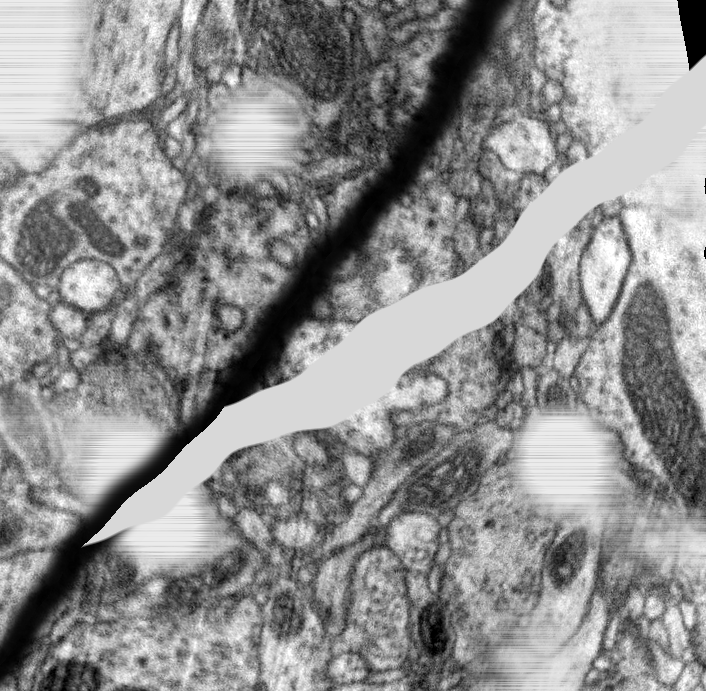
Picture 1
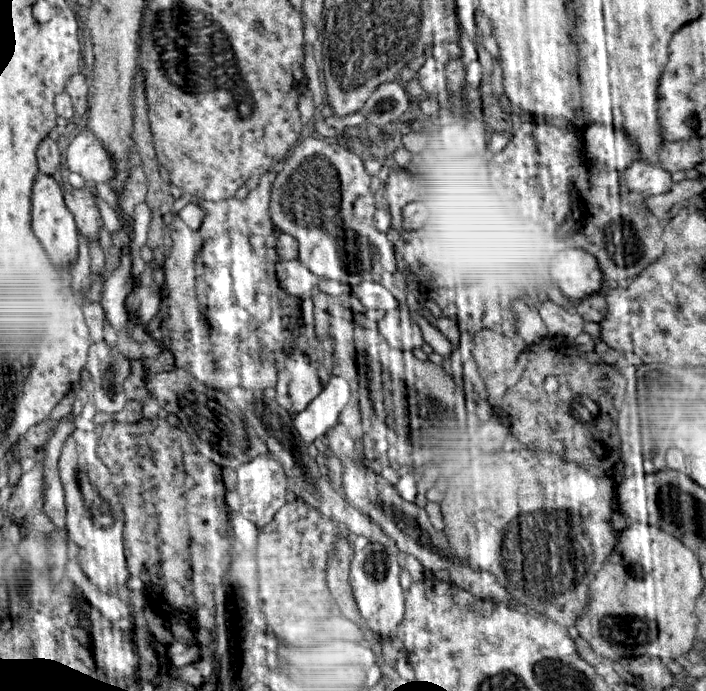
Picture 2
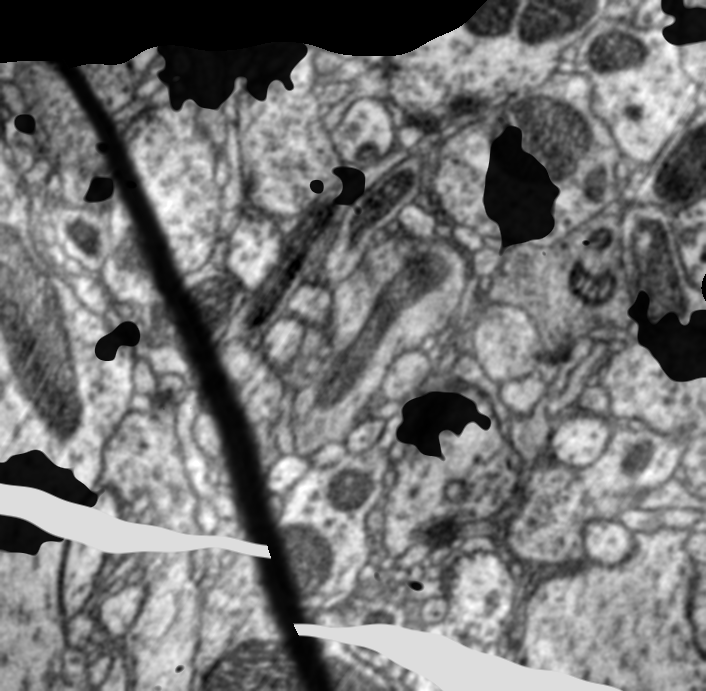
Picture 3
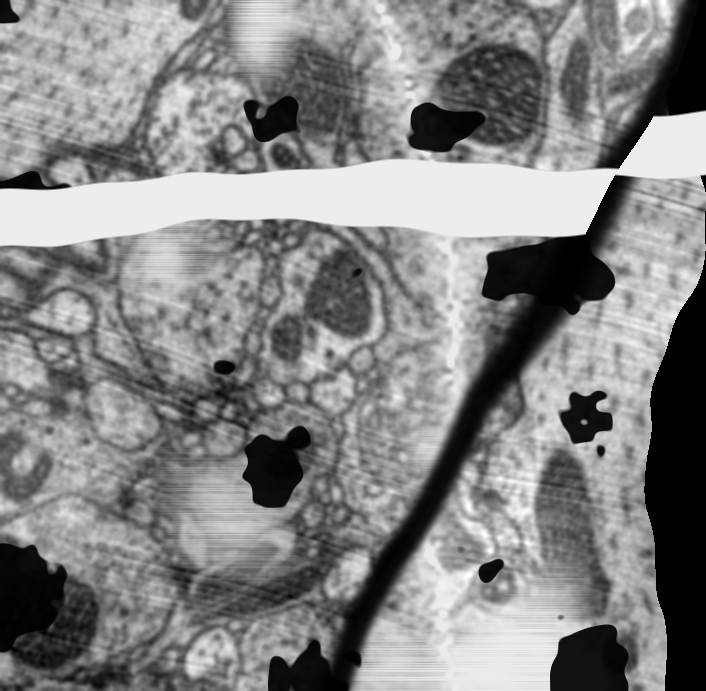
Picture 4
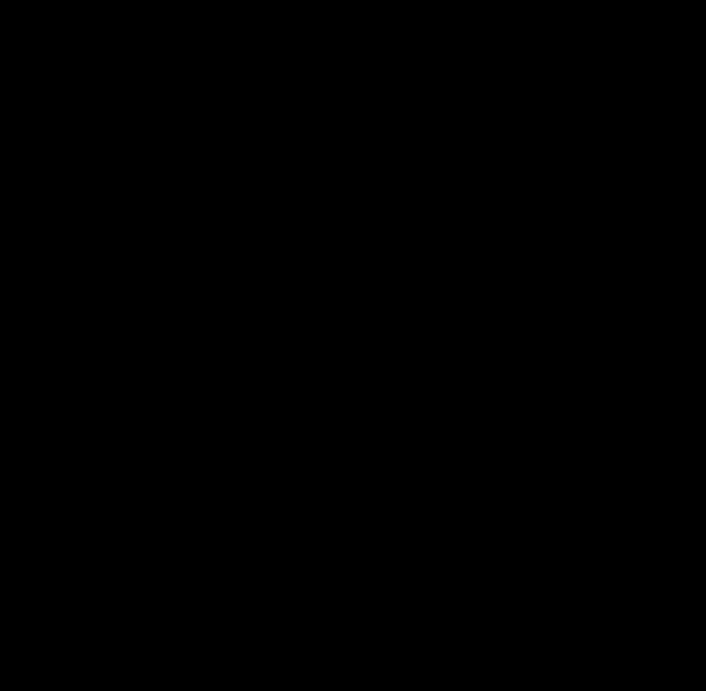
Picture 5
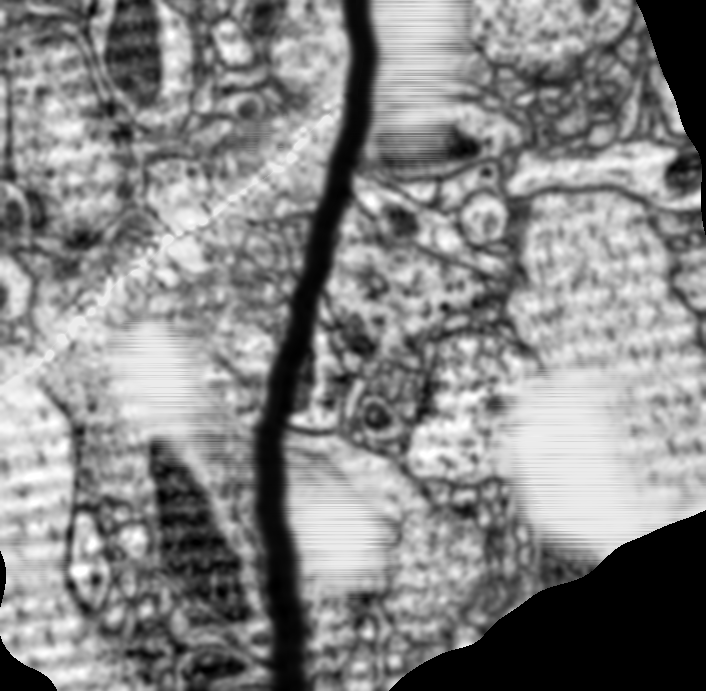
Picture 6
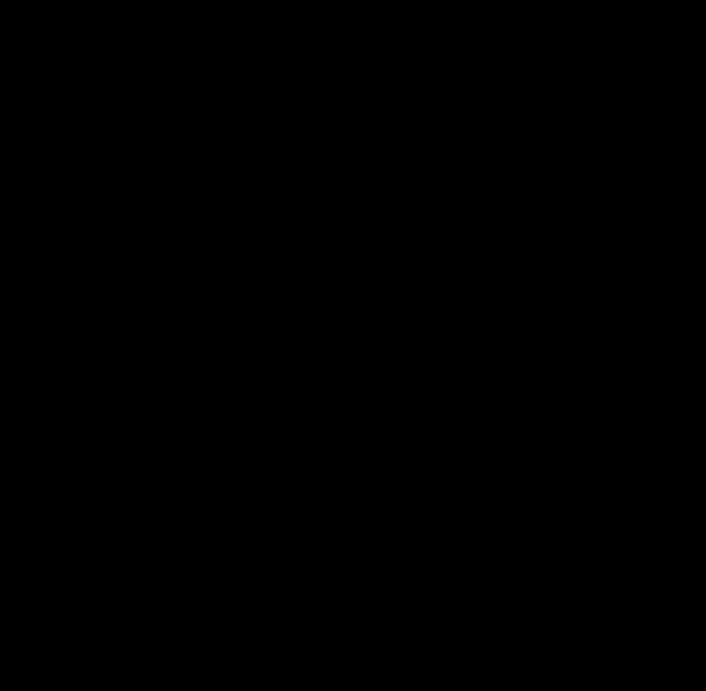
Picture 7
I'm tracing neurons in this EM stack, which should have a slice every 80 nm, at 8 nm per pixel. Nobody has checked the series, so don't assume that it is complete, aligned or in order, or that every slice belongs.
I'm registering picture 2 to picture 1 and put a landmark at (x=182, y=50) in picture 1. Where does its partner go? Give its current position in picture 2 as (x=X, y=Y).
(x=484, y=44)

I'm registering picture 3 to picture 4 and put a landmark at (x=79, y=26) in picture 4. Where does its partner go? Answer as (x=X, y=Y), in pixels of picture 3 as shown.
(x=612, y=667)

